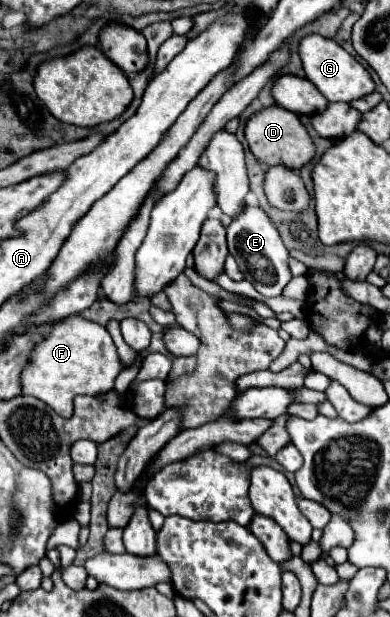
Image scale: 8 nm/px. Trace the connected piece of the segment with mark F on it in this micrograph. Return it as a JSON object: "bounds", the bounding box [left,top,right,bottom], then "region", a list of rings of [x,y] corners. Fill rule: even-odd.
{"bounds":[21,316,123,418],"region":[[[69,316],[53,326],[53,330],[31,350],[21,372],[21,394],[37,398],[51,406],[59,416],[69,418],[77,394],[99,396],[111,392],[121,370],[123,366],[107,328],[81,316]]]}

